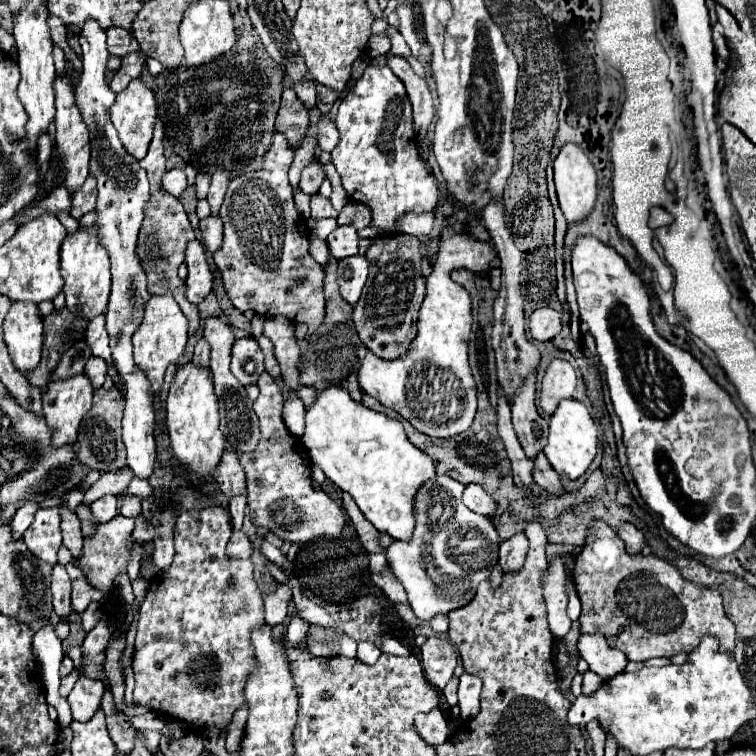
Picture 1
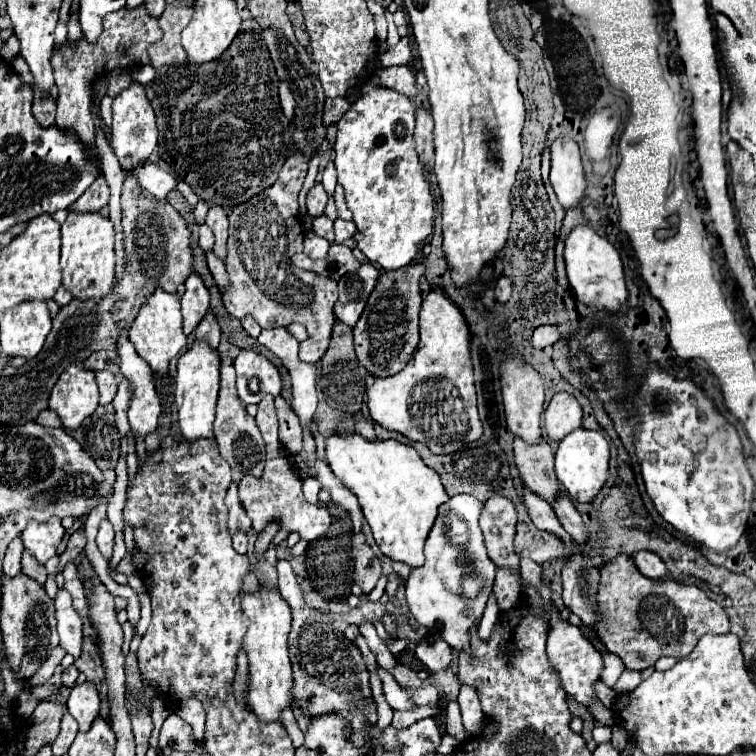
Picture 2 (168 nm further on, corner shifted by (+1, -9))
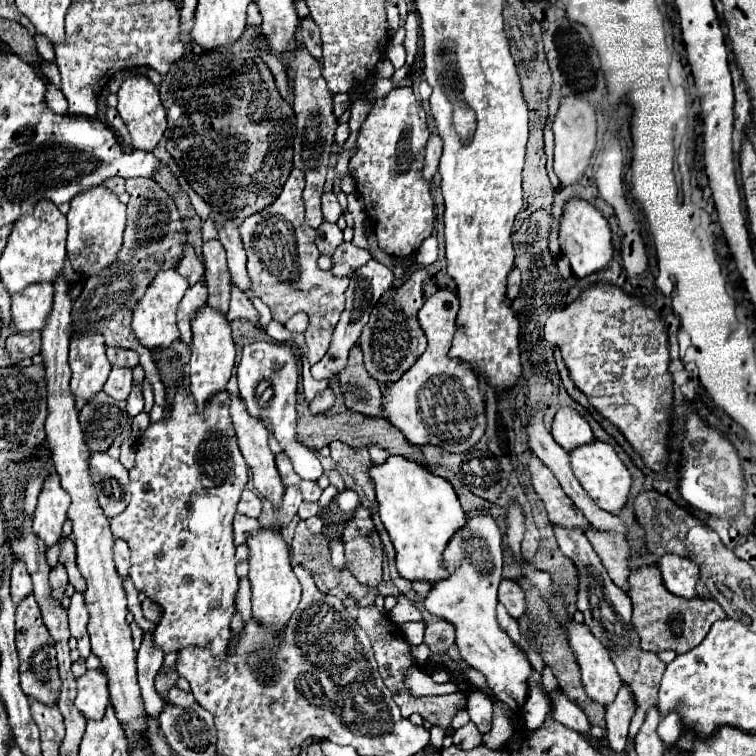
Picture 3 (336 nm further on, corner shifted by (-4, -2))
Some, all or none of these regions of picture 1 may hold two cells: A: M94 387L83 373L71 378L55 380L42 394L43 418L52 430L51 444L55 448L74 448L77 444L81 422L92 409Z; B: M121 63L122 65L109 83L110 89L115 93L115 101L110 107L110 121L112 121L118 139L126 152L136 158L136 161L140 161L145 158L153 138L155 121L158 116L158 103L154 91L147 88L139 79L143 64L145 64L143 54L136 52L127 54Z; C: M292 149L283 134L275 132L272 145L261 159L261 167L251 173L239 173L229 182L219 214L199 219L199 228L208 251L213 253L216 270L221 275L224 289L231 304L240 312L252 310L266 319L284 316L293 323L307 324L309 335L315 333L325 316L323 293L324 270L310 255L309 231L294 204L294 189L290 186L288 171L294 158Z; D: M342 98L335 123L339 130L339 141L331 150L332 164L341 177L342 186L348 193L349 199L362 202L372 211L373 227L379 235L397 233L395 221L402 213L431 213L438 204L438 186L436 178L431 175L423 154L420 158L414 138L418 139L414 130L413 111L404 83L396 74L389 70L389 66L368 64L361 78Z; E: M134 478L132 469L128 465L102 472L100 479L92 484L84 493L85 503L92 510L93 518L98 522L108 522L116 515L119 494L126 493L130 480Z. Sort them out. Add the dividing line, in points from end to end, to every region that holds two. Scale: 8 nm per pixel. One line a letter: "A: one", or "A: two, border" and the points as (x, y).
A: one
B: two, border (138, 79), (133, 79), (124, 89), (115, 93)
C: two, border (219, 214), (222, 223), (222, 241), (214, 253)
D: one
E: two, border (115, 496), (112, 493), (106, 493), (89, 505)

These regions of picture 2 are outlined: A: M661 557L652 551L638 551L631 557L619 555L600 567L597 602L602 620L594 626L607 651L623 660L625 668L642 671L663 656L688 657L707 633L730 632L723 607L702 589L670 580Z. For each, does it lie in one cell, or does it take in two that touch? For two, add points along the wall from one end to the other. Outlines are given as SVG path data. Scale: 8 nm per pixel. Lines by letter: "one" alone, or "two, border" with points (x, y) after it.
A: two, border (632, 557), (638, 570), (649, 578), (654, 580), (668, 578)

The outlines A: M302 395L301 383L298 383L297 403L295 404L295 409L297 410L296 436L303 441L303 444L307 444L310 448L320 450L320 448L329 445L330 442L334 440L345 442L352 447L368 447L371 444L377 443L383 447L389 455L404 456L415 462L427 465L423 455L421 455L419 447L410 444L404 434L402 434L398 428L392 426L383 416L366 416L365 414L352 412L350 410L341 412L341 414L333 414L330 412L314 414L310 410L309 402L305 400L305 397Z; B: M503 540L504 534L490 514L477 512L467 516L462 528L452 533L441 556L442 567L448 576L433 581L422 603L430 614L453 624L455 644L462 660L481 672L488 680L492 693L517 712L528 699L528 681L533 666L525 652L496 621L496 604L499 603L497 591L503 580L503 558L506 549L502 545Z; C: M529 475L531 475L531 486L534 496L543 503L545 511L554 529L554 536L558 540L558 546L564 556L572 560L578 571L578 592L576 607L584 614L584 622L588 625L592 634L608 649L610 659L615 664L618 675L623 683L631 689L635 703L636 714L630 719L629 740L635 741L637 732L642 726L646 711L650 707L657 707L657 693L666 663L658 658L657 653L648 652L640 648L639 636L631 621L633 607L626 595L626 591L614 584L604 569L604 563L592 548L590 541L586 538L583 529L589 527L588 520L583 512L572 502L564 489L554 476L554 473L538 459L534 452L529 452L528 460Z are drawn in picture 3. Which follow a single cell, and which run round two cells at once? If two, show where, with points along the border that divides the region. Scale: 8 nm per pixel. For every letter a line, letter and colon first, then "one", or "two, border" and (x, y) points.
A: one
B: one
C: two, border (552, 523), (567, 527), (582, 529)

